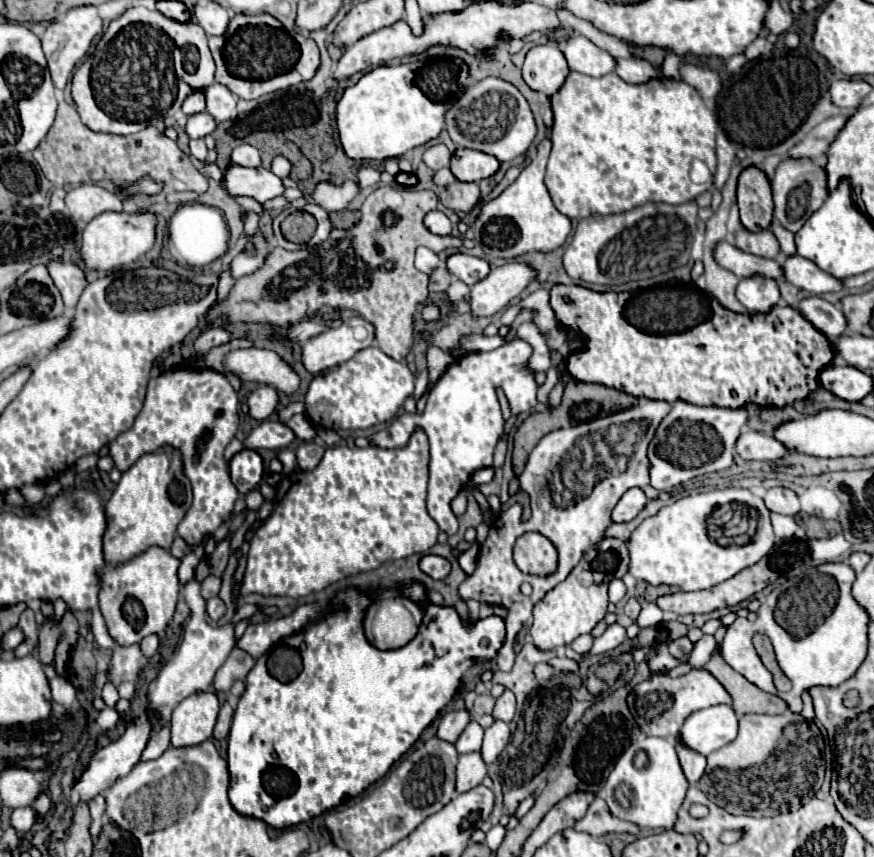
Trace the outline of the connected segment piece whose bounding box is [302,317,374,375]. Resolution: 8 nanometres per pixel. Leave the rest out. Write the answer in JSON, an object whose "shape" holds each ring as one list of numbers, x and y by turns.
{"shape":[[352,317,340,327,328,327,324,333,310,337,302,345,302,363,306,371,318,375,328,367,336,367,356,351,374,345,374,327,362,317]]}

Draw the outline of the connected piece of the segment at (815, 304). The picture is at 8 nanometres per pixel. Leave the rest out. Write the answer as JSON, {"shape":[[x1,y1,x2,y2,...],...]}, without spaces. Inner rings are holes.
{"shape":[[808,297,800,303,800,313,828,337,828,341,838,341,840,335,846,333,846,317,832,303,822,297]]}

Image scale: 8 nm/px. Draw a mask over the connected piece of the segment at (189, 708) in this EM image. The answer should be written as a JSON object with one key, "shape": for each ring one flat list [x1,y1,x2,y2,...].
{"shape":[[210,691,194,693,180,701,170,719,172,747,190,747,212,739,218,711,220,701]]}

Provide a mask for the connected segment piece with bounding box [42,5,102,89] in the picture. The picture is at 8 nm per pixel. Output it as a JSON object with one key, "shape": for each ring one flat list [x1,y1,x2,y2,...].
{"shape":[[76,7,76,9,70,9,64,17,52,21,44,35,42,35,42,49,44,49,44,55,46,55,46,61,48,61,48,69,50,69,50,75,52,75,52,81,58,89,64,89,68,85,68,79,72,77,72,71,76,67,76,63,88,53,90,45,92,45,92,39,102,33,102,19,98,15,98,9,96,7]]}

